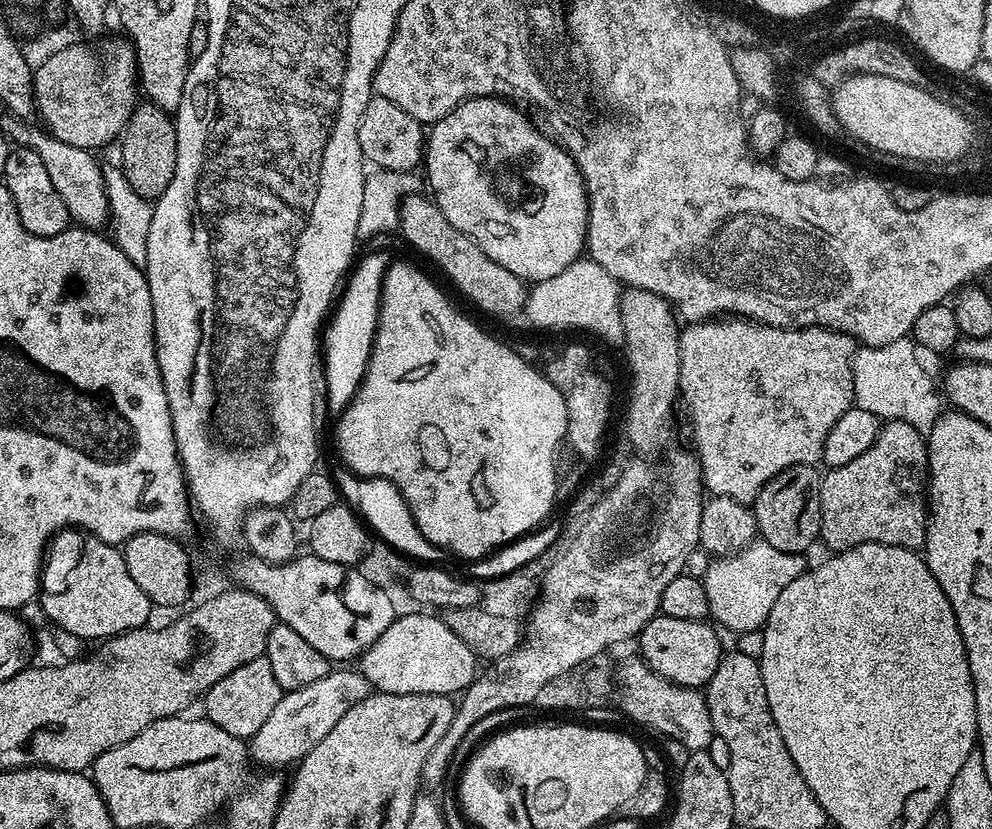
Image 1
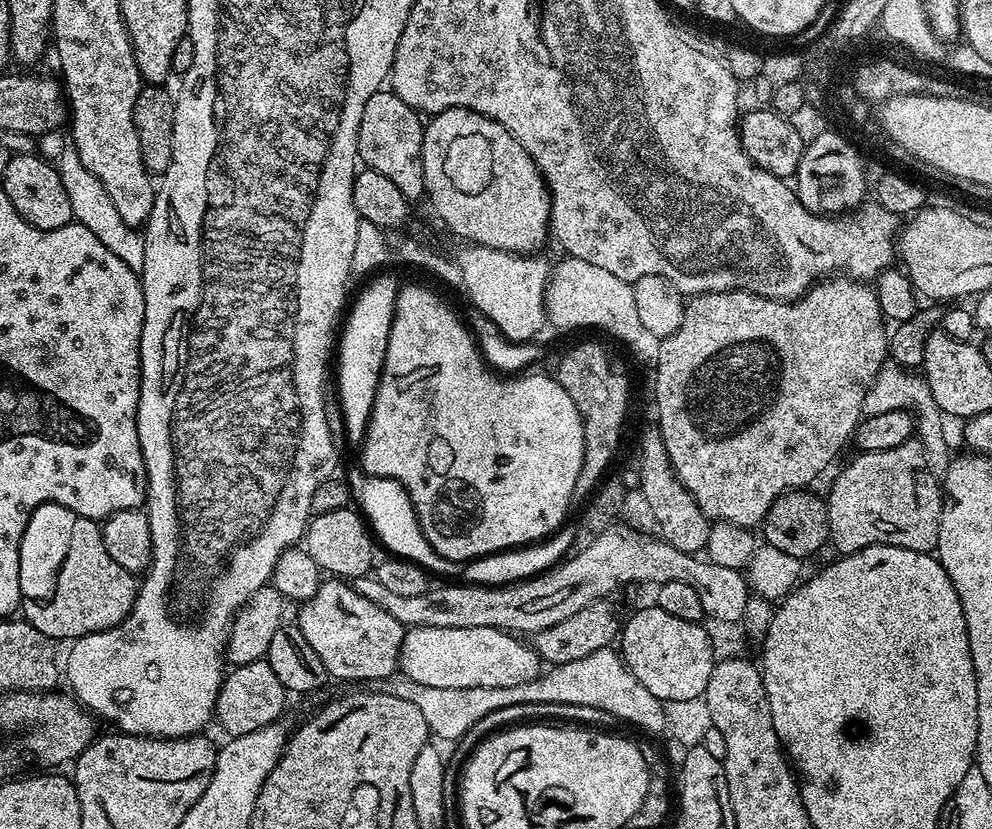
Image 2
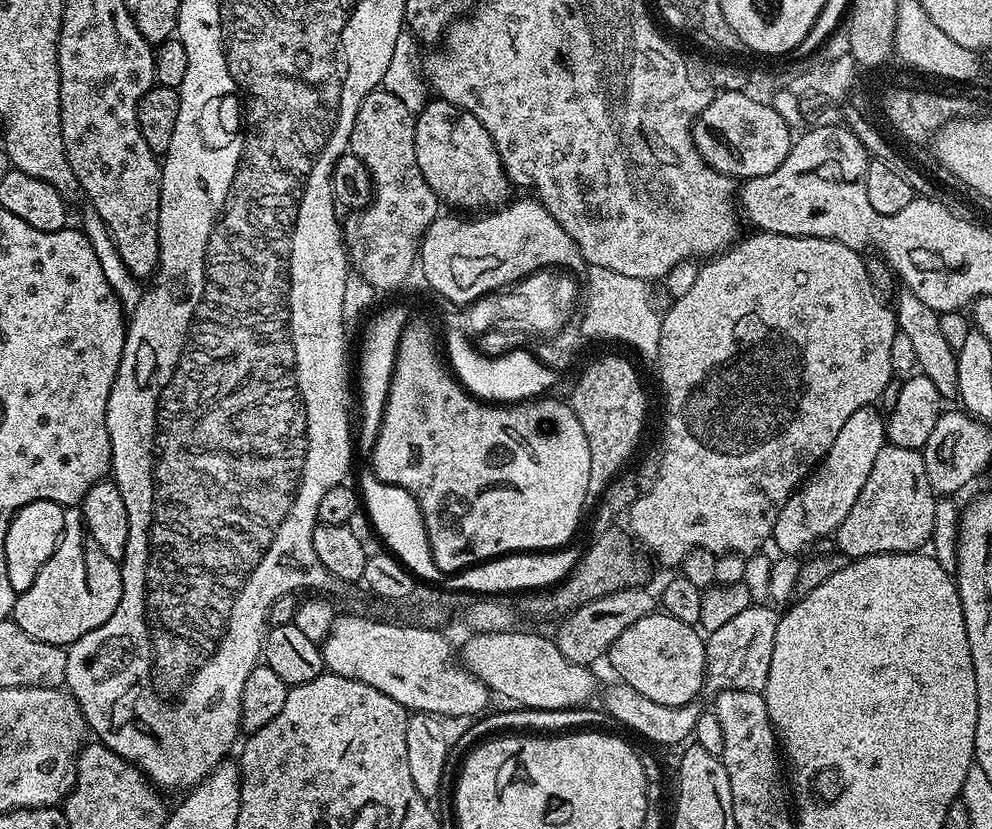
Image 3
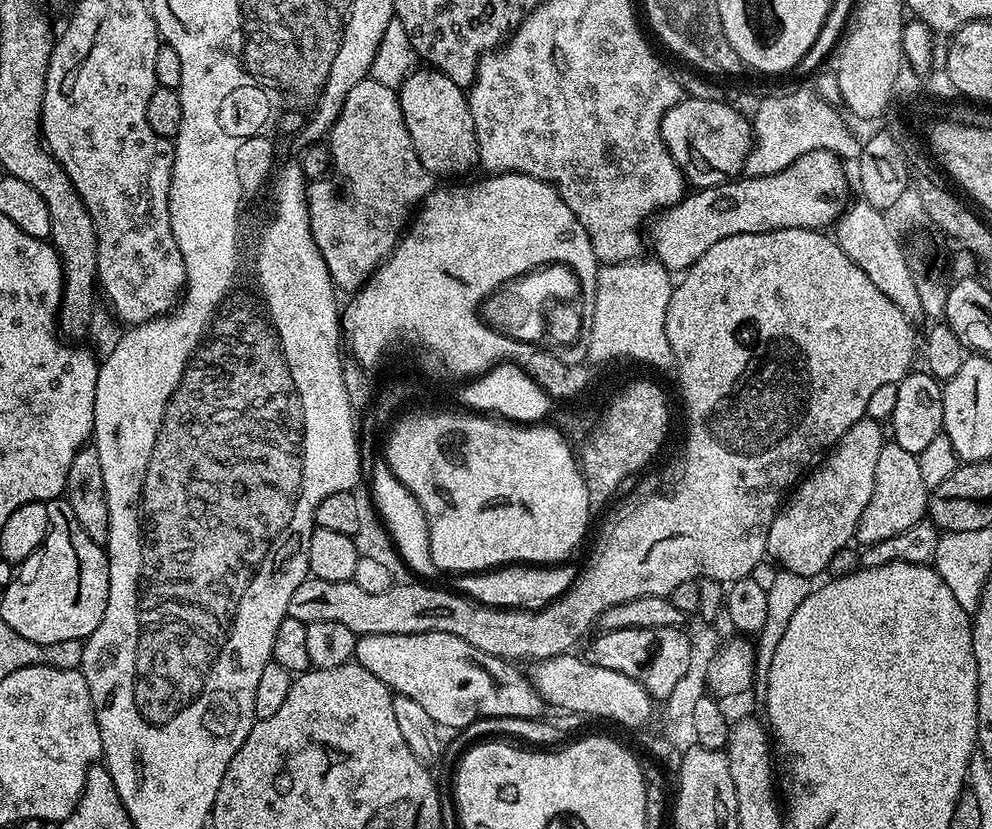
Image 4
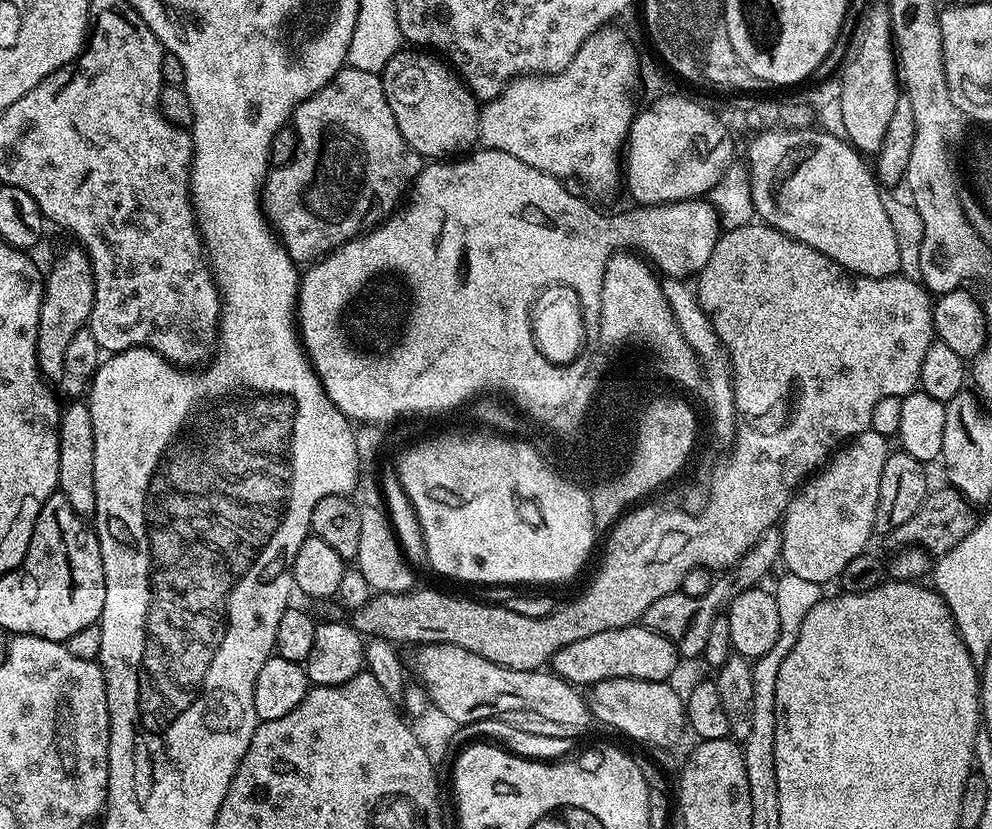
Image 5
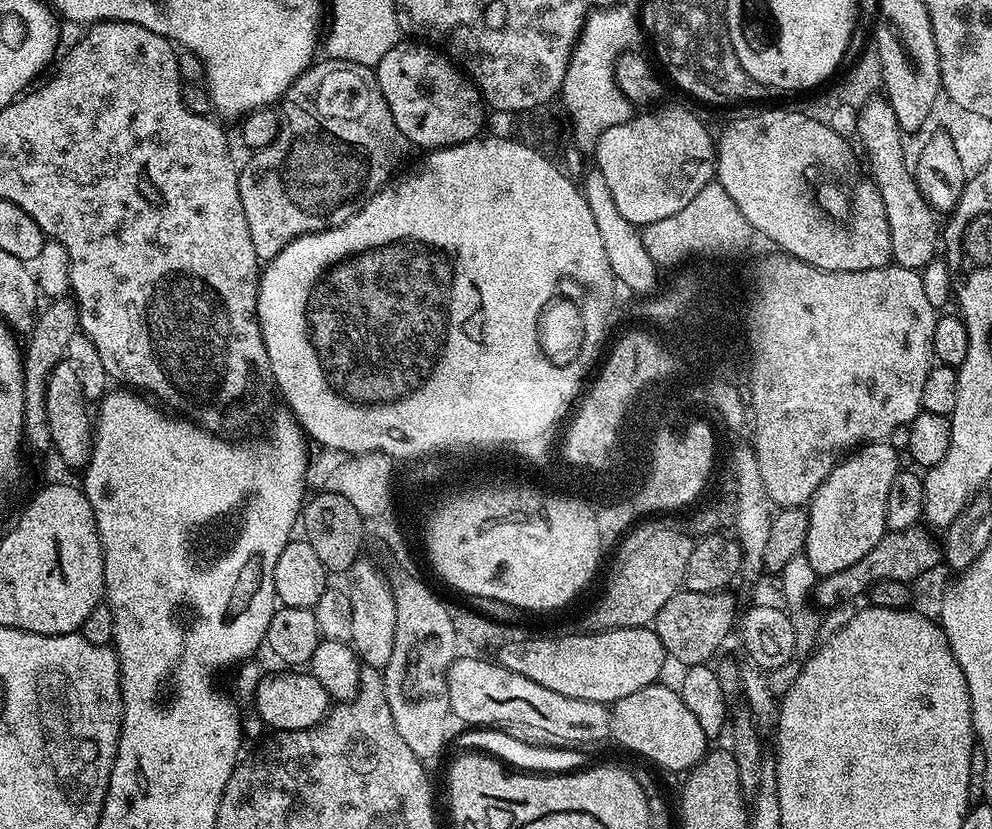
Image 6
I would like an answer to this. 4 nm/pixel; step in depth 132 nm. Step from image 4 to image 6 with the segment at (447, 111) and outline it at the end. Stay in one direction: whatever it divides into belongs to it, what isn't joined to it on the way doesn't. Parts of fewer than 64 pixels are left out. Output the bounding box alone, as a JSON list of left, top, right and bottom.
[376,42,486,150]

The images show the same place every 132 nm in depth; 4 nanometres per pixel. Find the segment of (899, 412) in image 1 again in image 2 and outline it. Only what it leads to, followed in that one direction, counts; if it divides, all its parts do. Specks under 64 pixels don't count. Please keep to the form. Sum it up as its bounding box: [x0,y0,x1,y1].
[863,364,952,480]

